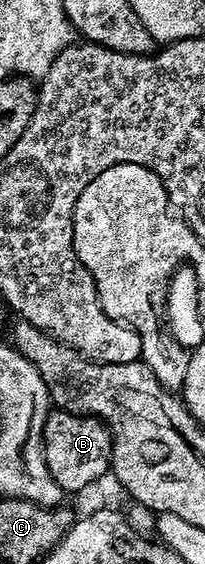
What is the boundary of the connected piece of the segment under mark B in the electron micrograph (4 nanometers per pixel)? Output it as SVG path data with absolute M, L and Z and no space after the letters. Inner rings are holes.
M60 409L50 410L42 433L47 469L65 493L81 491L96 479L108 476L113 461L113 435L105 422L93 415L76 415Z

